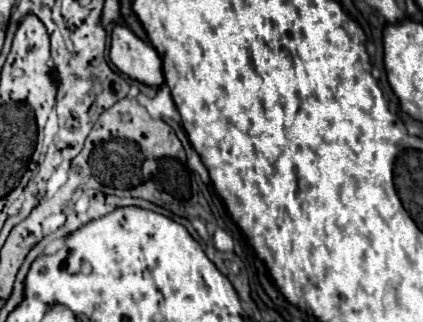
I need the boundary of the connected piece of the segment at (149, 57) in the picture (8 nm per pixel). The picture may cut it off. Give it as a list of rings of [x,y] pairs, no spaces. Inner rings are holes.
[[[116,24],[112,30],[110,60],[132,80],[144,82],[148,86],[160,86],[164,82],[162,60],[158,52],[134,36],[124,24]]]

